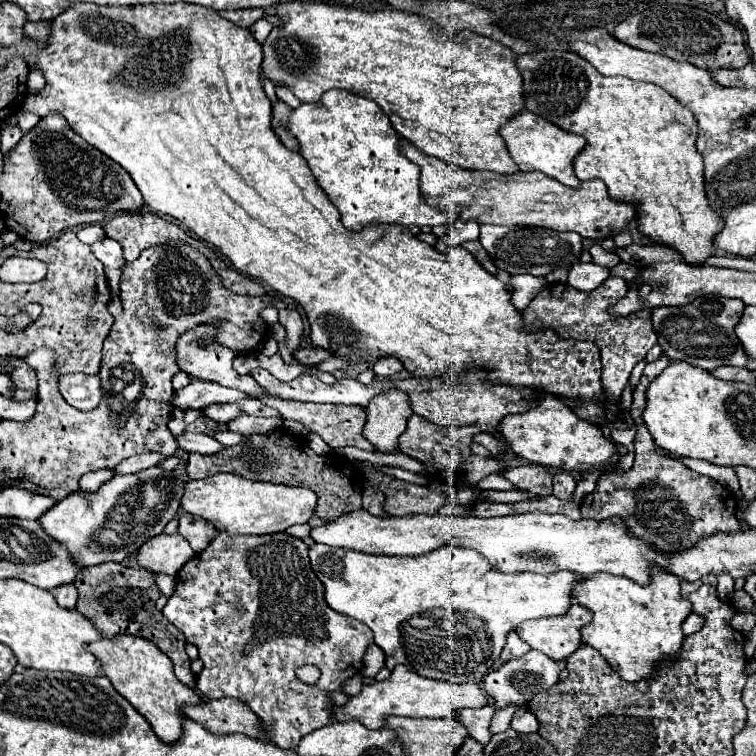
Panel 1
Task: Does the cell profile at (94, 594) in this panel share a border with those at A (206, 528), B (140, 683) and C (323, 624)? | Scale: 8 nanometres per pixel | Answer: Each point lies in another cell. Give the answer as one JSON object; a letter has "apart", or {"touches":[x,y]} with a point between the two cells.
{"A":"apart","B":{"touches":[159,649]},"C":{"touches":[174,626]}}

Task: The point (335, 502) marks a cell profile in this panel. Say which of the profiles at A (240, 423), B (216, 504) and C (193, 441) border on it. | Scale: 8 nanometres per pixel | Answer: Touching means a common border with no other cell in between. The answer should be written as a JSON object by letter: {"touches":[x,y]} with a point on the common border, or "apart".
{"A":{"touches":[264,432]},"B":{"touches":[264,481]},"C":{"touches":[206,454]}}

